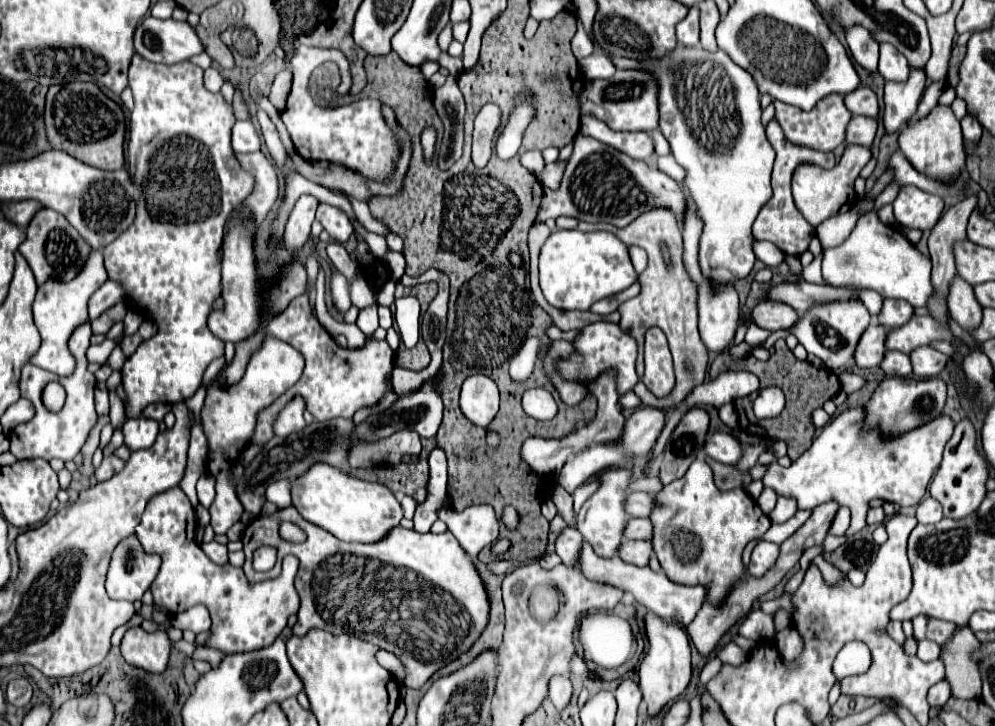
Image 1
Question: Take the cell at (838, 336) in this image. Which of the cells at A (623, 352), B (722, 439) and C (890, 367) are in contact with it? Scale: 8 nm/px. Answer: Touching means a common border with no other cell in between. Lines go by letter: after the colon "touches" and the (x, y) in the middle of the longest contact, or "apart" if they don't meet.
A: apart
B: apart
C: apart

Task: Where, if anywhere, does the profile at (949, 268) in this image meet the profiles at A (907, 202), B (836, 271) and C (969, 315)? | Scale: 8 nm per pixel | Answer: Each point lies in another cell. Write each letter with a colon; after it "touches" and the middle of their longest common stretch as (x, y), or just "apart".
A: touches (938, 220)
B: touches (932, 281)
C: touches (947, 293)

